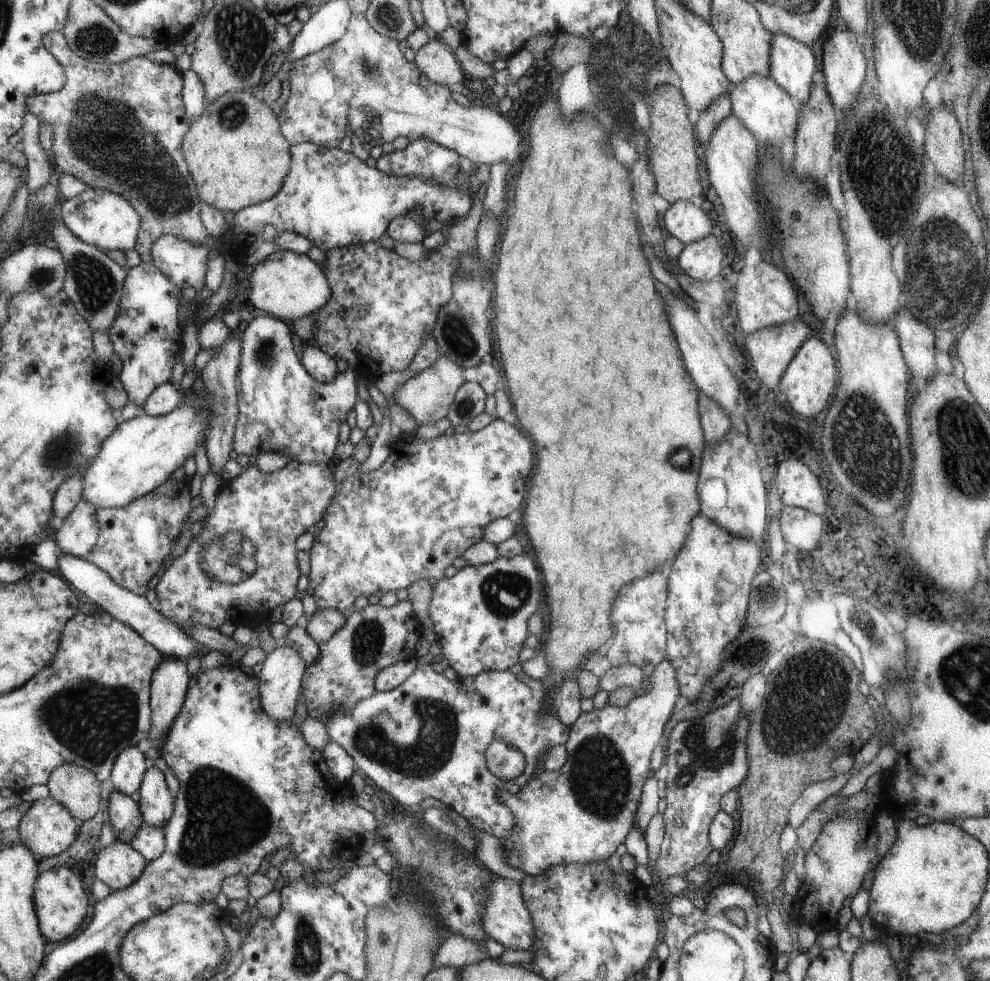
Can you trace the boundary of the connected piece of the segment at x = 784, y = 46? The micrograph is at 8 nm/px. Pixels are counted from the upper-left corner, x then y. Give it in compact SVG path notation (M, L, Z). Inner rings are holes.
M773 33L770 44L769 76L802 106L811 92L811 74L815 70L813 52L783 33Z

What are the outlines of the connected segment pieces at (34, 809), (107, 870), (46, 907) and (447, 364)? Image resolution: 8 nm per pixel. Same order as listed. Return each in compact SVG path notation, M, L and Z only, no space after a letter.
M51 795L35 801L17 828L21 842L42 857L65 852L78 837L75 817Z
M115 840L99 851L94 864L98 879L115 891L130 887L146 870L148 860L131 843Z
M69 867L50 868L39 875L35 890L35 906L45 938L53 943L67 941L67 938L71 938L81 928L89 910L89 896L83 880L75 872L71 872Z
M439 355L431 366L399 385L394 390L392 398L395 404L404 408L418 425L433 426L434 422L445 417L454 400L455 391L463 382L466 382L465 370L453 361L447 360L447 357Z

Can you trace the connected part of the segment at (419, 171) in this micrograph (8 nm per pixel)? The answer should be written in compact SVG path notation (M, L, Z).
M415 139L403 149L381 153L376 167L393 176L425 177L442 185L458 186L459 155L429 139Z

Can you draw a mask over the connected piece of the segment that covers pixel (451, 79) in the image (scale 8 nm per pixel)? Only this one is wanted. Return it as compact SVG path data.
M432 38L414 52L414 63L438 85L459 87L466 78L452 50L438 38Z

